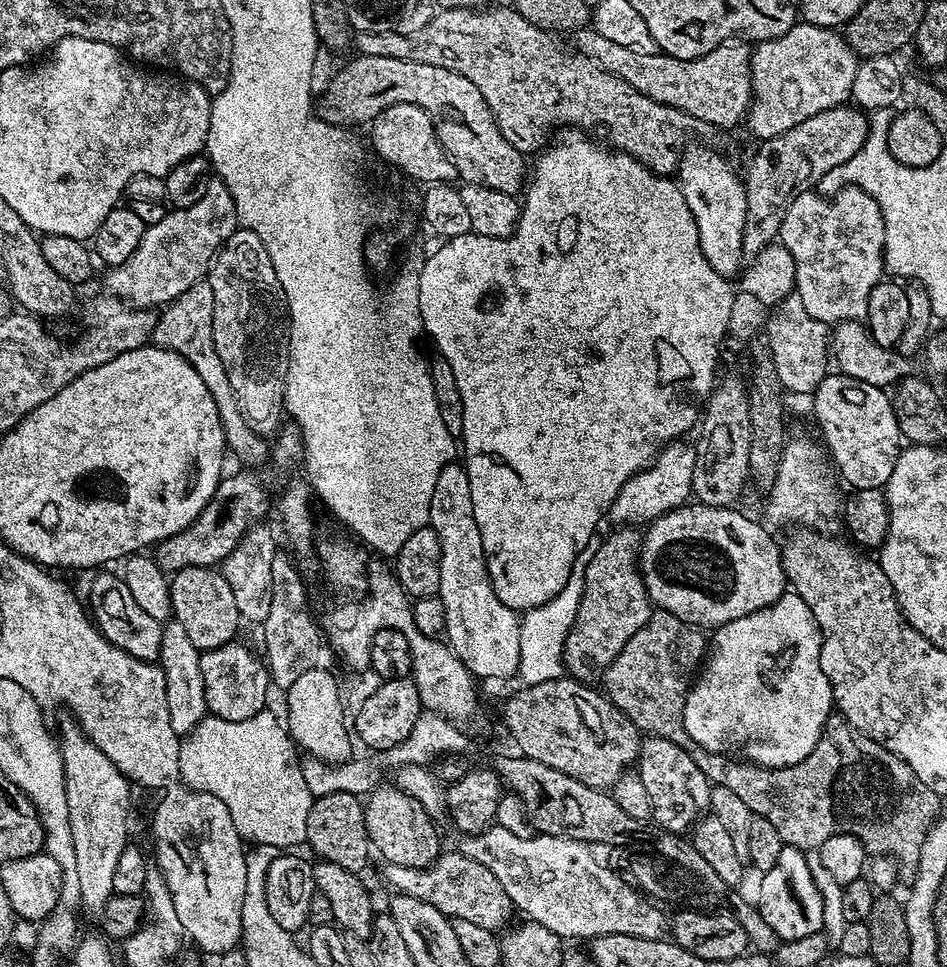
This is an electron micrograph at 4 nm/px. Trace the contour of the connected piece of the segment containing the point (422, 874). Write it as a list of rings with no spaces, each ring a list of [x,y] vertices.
[[[458,850],[441,853],[439,859],[428,868],[404,867],[385,863],[384,880],[397,893],[410,894],[428,905],[434,906],[444,916],[452,919],[469,919],[492,931],[505,929],[514,916],[514,909],[509,895],[501,886],[498,878],[486,866],[475,862],[468,855],[462,855]]]

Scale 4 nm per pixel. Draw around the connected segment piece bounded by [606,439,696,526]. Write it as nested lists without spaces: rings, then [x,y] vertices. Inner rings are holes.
[[[683,439],[673,440],[664,445],[656,455],[655,460],[647,468],[641,468],[633,474],[618,490],[618,498],[609,506],[607,519],[613,520],[616,526],[644,526],[673,512],[675,508],[682,508],[689,503],[692,496],[692,479],[694,478],[694,462],[696,449],[691,443]]]

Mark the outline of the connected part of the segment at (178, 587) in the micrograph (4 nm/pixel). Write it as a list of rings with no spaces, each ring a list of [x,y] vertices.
[[[183,568],[171,573],[172,585],[172,616],[186,629],[190,642],[199,652],[212,652],[218,646],[226,646],[237,639],[236,631],[242,627],[242,621],[238,614],[238,605],[234,602],[234,593],[230,591],[230,582],[226,582],[223,571],[216,568]]]

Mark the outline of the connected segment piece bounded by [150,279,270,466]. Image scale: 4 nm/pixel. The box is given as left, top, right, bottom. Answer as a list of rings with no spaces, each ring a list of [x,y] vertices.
[[[207,279],[199,280],[190,290],[183,292],[177,300],[163,309],[156,319],[156,326],[150,340],[157,348],[174,350],[194,370],[198,370],[198,378],[206,382],[206,390],[210,390],[210,398],[214,398],[214,406],[218,406],[218,418],[222,418],[224,442],[245,460],[245,465],[252,466],[255,460],[264,460],[270,456],[270,448],[264,445],[265,437],[250,428],[244,416],[238,410],[238,402],[234,398],[234,390],[230,390],[230,378],[226,378],[226,370],[222,366],[222,358],[218,358],[218,350],[214,350],[212,337],[212,307],[214,306],[214,290],[210,290]]]

